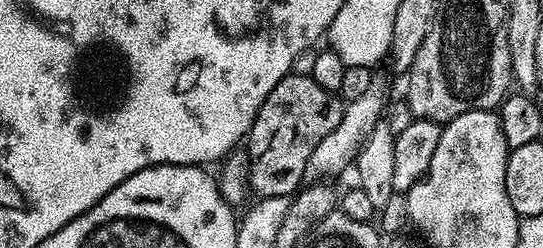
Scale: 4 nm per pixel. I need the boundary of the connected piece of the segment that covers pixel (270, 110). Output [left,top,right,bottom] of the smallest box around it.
[246,72,344,198]

